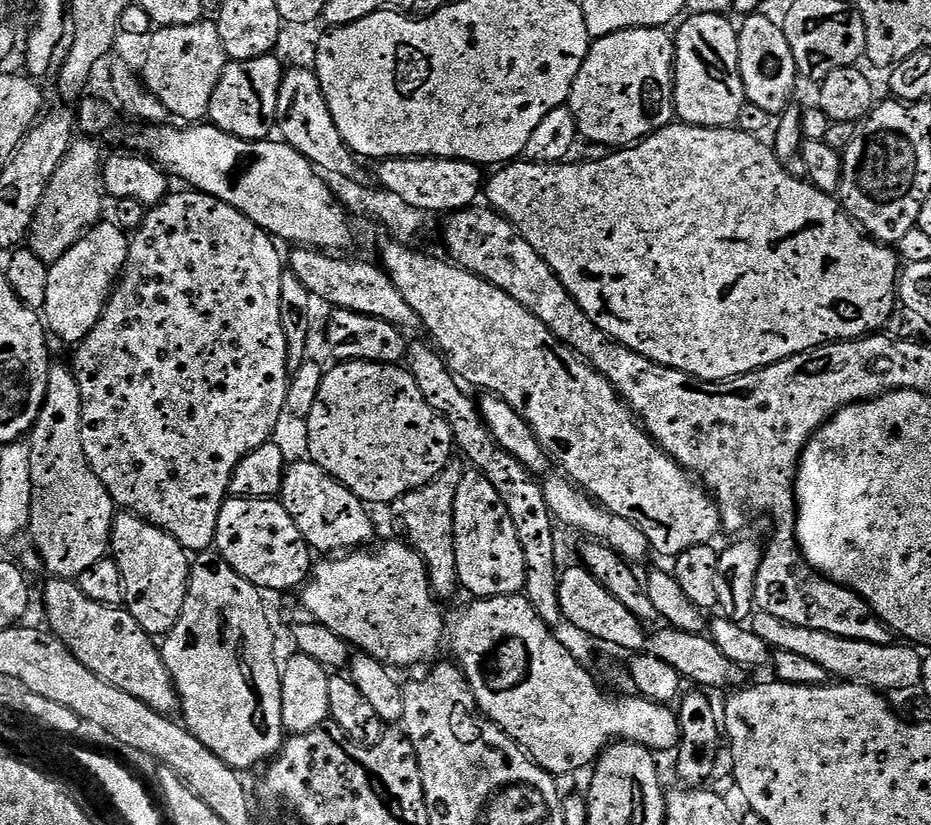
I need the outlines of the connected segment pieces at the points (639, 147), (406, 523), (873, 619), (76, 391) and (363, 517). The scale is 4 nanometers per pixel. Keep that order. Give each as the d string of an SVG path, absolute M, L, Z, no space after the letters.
M673 122L667 124L665 128L658 129L654 134L650 134L638 144L609 151L607 154L604 154L608 156L602 157L601 160L588 160L585 164L572 164L573 162L565 162L563 164L509 163L497 171L500 172L497 176L489 175L487 177L486 200L488 196L489 201L487 200L487 203L515 226L522 234L522 238L526 238L526 242L530 242L530 246L534 246L534 250L538 250L538 254L552 267L554 274L562 282L562 286L566 286L566 290L578 302L578 306L586 314L586 318L590 318L590 322L594 322L594 326L598 326L598 330L605 332L610 339L618 341L622 346L626 346L638 354L642 354L648 360L654 361L655 364L661 364L667 368L684 372L686 375L694 376L698 380L711 380L713 382L717 380L732 380L736 376L744 376L747 372L765 368L774 362L782 362L794 354L802 354L806 350L817 348L833 340L858 340L861 336L879 333L883 329L880 327L891 318L892 307L897 307L898 304L898 281L902 271L902 260L899 260L892 253L893 249L889 245L871 239L868 233L863 231L860 225L856 223L855 219L844 211L839 199L835 195L818 190L807 179L797 178L788 174L782 168L781 163L778 162L776 152L773 149L768 149L762 141L763 139L760 136L751 136L750 134L741 132L735 126L730 128L703 128L702 126L694 126L693 124Z
M449 466L429 484L408 492L392 501L390 511L396 523L401 541L419 554L433 573L441 572L451 577L456 571L456 547L454 546L454 498L458 494L461 469Z
M788 490L784 502L782 498L782 508L788 511L788 516L783 510L775 513L776 533L773 534L772 541L766 544L760 557L754 586L755 607L766 614L774 614L774 618L790 626L822 630L838 638L865 640L875 644L893 643L893 632L872 613L872 607L859 594L826 579L805 562L800 545L796 543L795 523L790 522L789 516L796 511L795 491Z
M53 363L48 370L48 385L46 386L46 394L42 410L36 419L36 425L32 427L30 433L30 478L32 479L32 522L30 525L30 536L36 539L35 551L38 553L42 564L52 571L51 575L56 578L79 578L90 566L94 566L100 560L105 559L106 553L110 548L112 539L112 522L118 515L118 506L113 502L111 494L106 490L106 486L102 486L102 482L92 473L92 467L88 465L86 454L82 450L82 438L80 437L80 387L76 381L76 373L72 371L67 363Z
M303 459L297 464L289 463L285 467L278 499L294 518L309 549L316 554L336 554L341 550L360 550L371 545L368 543L371 542L376 528L368 517L369 509L364 501L359 500L347 486L340 484L312 463L311 459Z

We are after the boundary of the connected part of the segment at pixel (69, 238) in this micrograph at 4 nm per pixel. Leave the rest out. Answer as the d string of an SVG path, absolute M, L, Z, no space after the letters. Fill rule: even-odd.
M80 138L65 151L52 181L44 191L40 209L34 213L30 247L42 261L51 262L62 258L62 254L70 250L70 246L74 246L74 242L101 219L100 211L104 208L103 202L105 203L100 182L102 155L92 144L95 143Z

